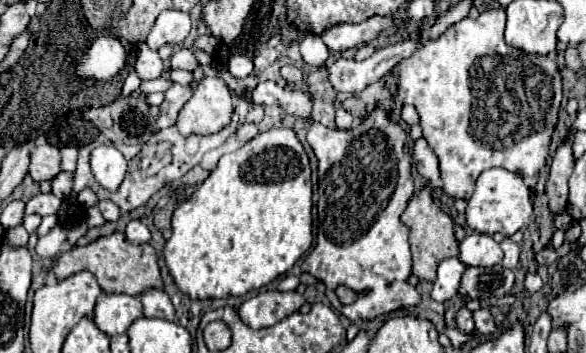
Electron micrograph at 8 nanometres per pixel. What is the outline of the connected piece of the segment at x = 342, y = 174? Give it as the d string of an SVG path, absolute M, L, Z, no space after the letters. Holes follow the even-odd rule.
M377 106L371 114L367 114L363 120L361 120L361 126L355 126L355 128L349 128L349 130L337 130L337 128L327 128L322 124L313 122L311 128L307 130L307 142L311 144L315 156L317 156L317 162L319 162L319 188L317 188L317 194L319 194L319 200L317 200L317 244L313 248L313 252L309 252L301 264L301 270L303 272L309 272L313 274L317 280L321 280L325 284L325 296L327 300L331 302L331 306L335 310L339 310L343 316L347 316L351 322L371 322L375 320L377 316L381 314L389 314L389 312L395 312L399 308L409 308L409 306L417 306L421 302L421 296L419 292L415 290L415 286L411 286L407 282L407 278L411 276L411 250L409 250L409 226L403 224L401 220L401 214L405 212L413 192L415 192L415 184L413 184L413 176L411 176L411 154L405 152L405 144L407 144L407 132L403 130L401 122L395 122L389 112L385 112L381 106ZM343 284L347 288L351 288L355 294L357 294L357 300L351 304L351 306L343 306L337 296L335 296L335 288Z

